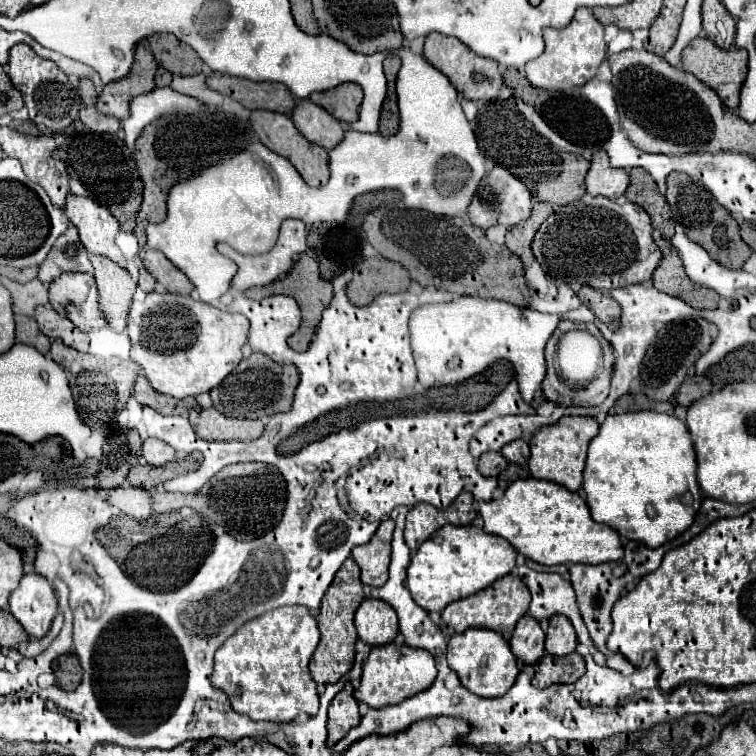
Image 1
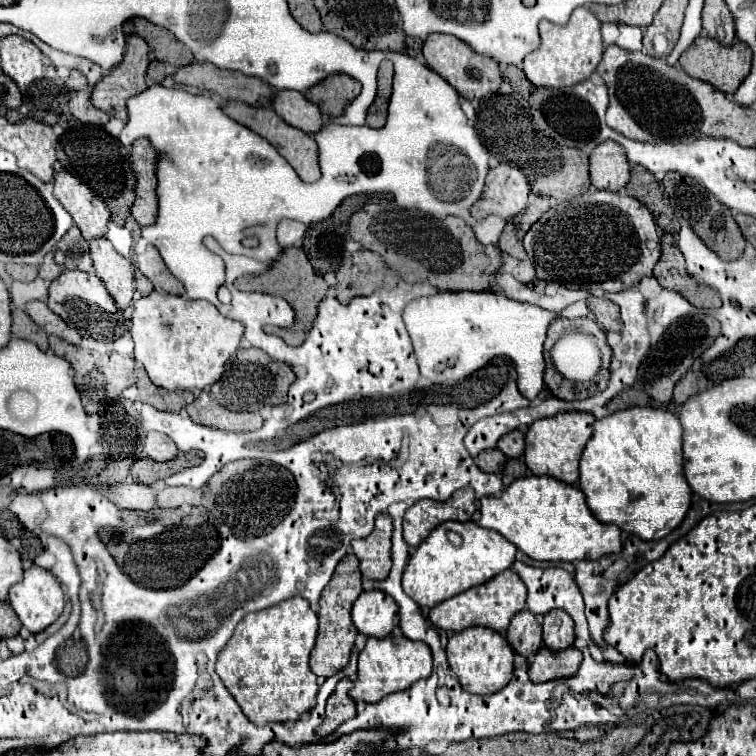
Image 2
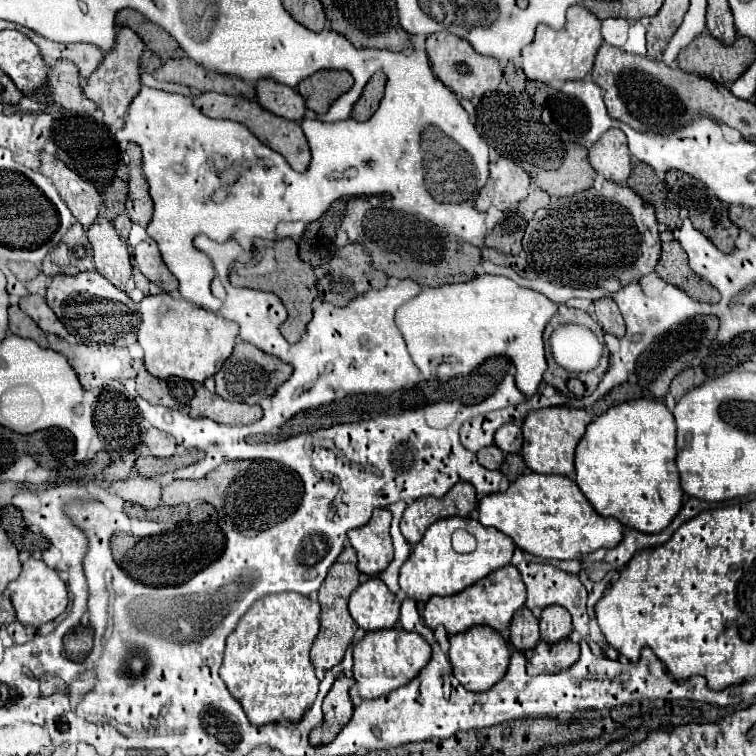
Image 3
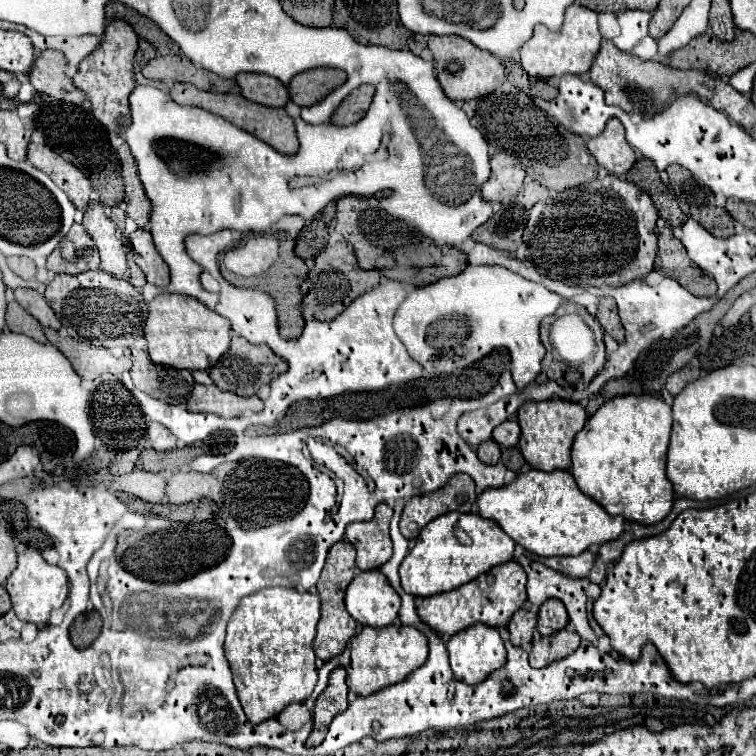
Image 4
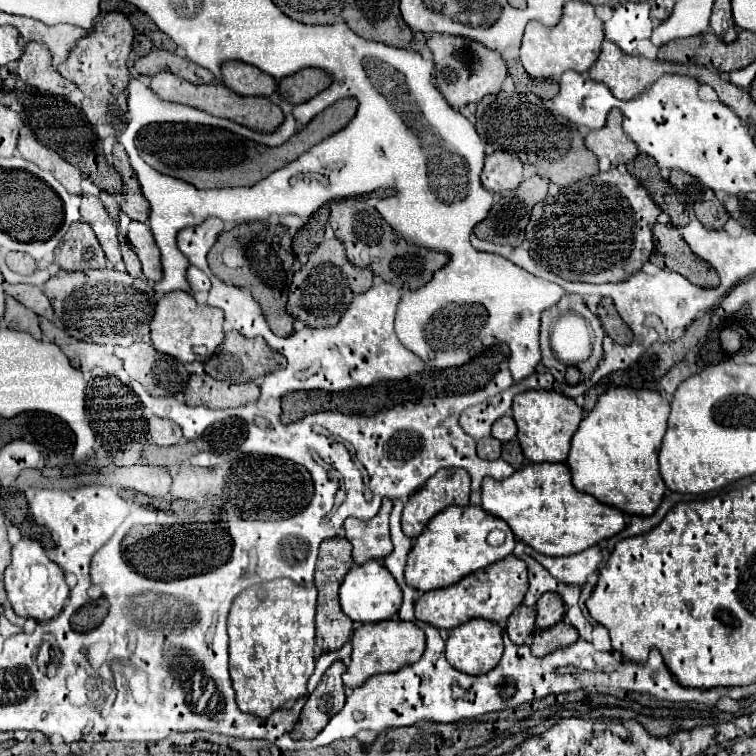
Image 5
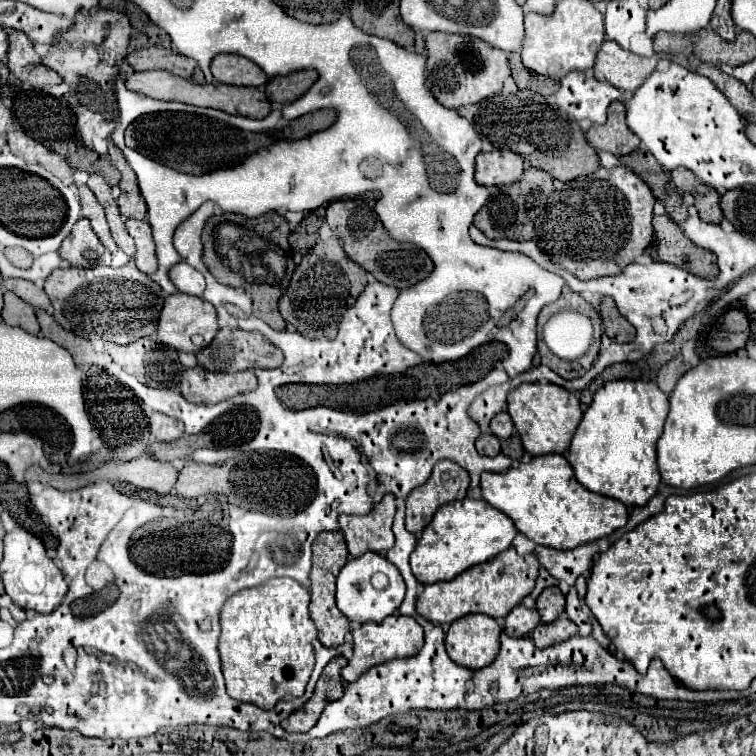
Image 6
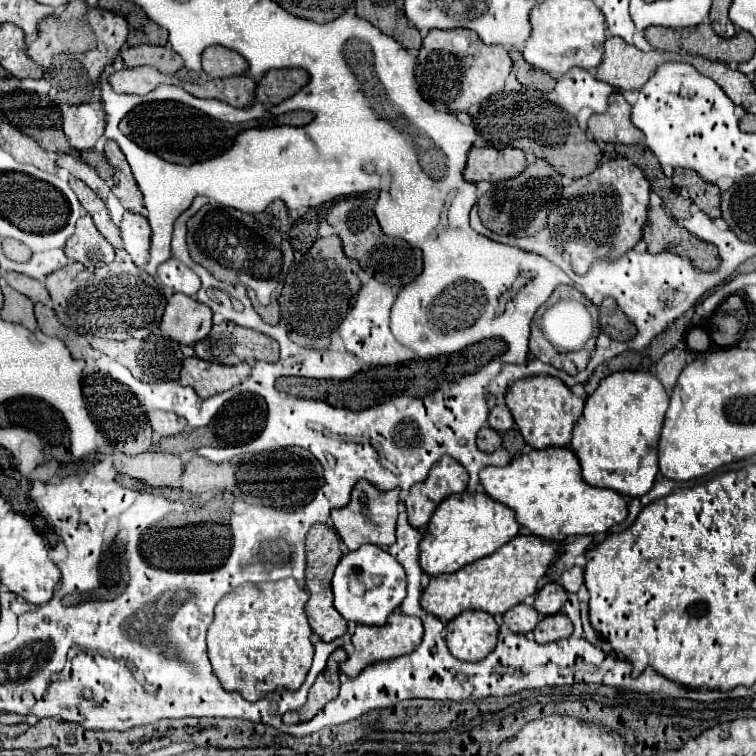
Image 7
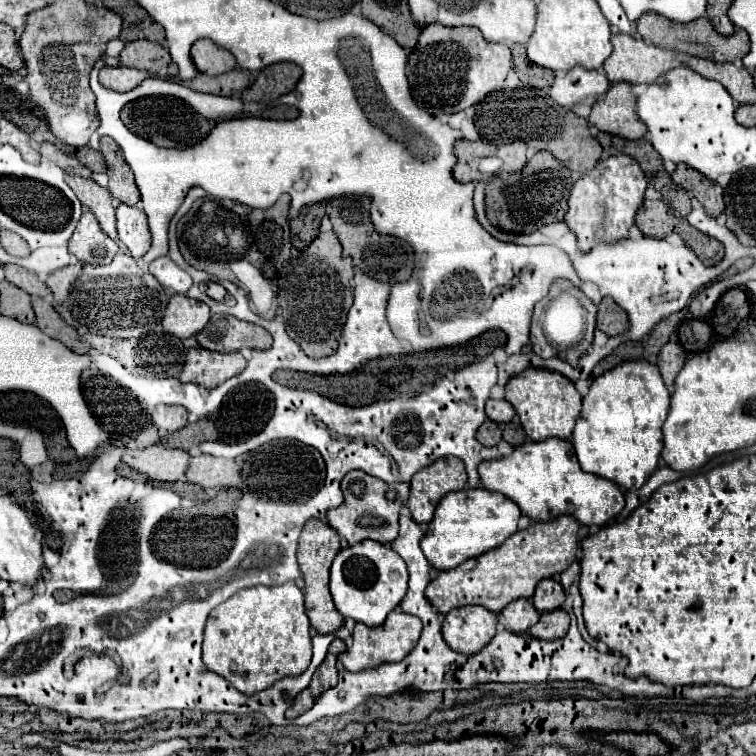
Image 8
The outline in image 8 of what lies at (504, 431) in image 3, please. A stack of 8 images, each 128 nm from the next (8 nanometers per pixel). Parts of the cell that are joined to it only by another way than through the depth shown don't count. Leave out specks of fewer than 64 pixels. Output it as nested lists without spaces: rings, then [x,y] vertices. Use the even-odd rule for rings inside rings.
[[[488,400],[488,402],[486,402],[486,416],[488,416],[492,422],[508,424],[508,422],[514,418],[514,408],[512,408],[512,404],[506,402],[506,400]]]

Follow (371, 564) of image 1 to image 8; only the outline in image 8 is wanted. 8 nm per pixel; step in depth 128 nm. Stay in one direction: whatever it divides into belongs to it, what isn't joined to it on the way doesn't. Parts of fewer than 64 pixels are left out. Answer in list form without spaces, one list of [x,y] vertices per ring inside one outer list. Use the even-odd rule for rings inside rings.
[[[352,470],[342,480],[344,504],[328,510],[328,524],[348,540],[350,546],[362,540],[376,540],[380,544],[394,542],[398,536],[398,512],[408,500],[408,484],[386,484],[380,478],[368,476],[366,472]]]

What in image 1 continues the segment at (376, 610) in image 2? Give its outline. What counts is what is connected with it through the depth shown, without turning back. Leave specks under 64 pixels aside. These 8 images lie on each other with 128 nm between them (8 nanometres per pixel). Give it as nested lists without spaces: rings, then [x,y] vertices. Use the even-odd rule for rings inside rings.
[[[366,598],[356,610],[356,630],[358,638],[368,646],[384,646],[394,642],[398,636],[398,618],[390,604]]]

